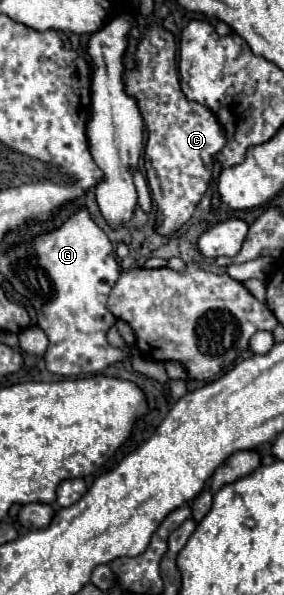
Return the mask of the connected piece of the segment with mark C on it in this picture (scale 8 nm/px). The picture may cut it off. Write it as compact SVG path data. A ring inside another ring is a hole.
M150 26L144 40L138 44L136 70L128 70L124 78L126 92L138 100L148 128L144 166L158 208L156 230L164 236L170 236L190 220L196 204L208 190L216 154L226 146L226 132L212 110L184 96L174 54L174 36L158 26Z

